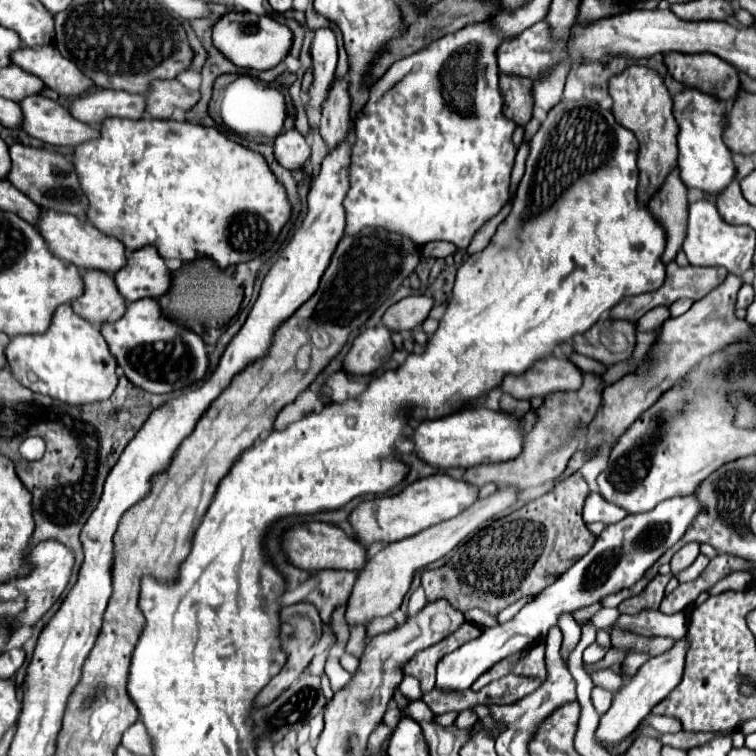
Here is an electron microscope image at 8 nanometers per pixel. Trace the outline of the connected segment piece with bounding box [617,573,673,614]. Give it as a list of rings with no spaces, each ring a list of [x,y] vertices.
[[[672,573],[655,576],[649,586],[639,594],[639,596],[631,596],[629,600],[623,600],[621,606],[617,606],[617,610],[621,614],[633,614],[633,612],[643,612],[645,609],[659,610],[659,606],[664,597],[666,584],[669,582]]]

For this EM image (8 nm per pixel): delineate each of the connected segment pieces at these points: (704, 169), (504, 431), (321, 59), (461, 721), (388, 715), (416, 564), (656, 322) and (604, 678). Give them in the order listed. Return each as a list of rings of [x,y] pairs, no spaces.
[[[685,88],[673,96],[673,114],[679,124],[679,172],[681,180],[687,188],[699,188],[709,194],[719,194],[729,182],[735,180],[735,164],[731,160],[729,148],[723,144],[723,128],[725,128],[725,104],[721,100],[709,100],[697,88]]]
[[[477,408],[453,412],[453,416],[441,416],[437,420],[423,420],[415,428],[413,446],[413,454],[437,470],[471,468],[477,464],[513,460],[521,454],[523,434],[519,432],[519,418],[505,412]]]
[[[319,28],[315,32],[315,40],[311,46],[313,56],[313,86],[309,90],[309,104],[313,108],[321,108],[327,90],[335,76],[337,66],[337,40],[331,28]]]
[[[465,710],[465,712],[461,712],[461,714],[459,714],[459,718],[457,718],[455,726],[459,726],[459,728],[471,728],[471,726],[475,726],[477,722],[479,722],[477,714],[475,714],[473,710]]]
[[[392,705],[388,707],[387,711],[385,712],[383,716],[383,723],[385,723],[391,729],[395,729],[401,717],[401,711],[395,705]]]
[[[507,486],[503,490],[497,490],[495,494],[491,494],[485,500],[477,500],[477,504],[473,504],[471,508],[461,512],[461,516],[455,516],[453,520],[445,520],[433,528],[425,528],[419,534],[409,536],[405,540],[393,542],[385,550],[375,554],[369,560],[369,564],[365,564],[365,568],[359,572],[359,578],[353,586],[353,592],[351,592],[351,598],[347,604],[347,614],[345,614],[347,624],[369,624],[375,616],[387,616],[387,614],[395,612],[401,606],[403,596],[407,594],[413,574],[417,570],[447,556],[461,540],[465,540],[471,532],[475,532],[487,520],[495,520],[495,518],[503,516],[503,510],[515,506],[517,500],[519,500],[519,492],[515,488]]]
[[[661,306],[661,308],[653,308],[653,310],[649,310],[637,324],[639,324],[639,330],[649,332],[649,330],[659,328],[667,318],[669,318],[669,308]]]
[[[610,668],[595,672],[591,678],[593,678],[593,682],[595,682],[597,686],[601,686],[601,688],[605,688],[605,690],[611,690],[611,692],[617,692],[617,690],[623,686],[623,680]]]

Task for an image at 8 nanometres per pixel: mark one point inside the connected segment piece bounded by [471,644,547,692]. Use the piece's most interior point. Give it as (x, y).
(533, 664)

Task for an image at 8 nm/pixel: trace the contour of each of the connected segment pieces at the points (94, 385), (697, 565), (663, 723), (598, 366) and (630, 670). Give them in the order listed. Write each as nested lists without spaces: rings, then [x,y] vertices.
[[[69,304],[57,308],[45,334],[11,338],[7,346],[7,362],[23,386],[65,404],[107,400],[117,386],[117,360],[111,356],[105,338],[97,326],[77,316]]]
[[[699,554],[697,556],[697,560],[689,566],[689,568],[685,568],[685,570],[681,570],[677,574],[677,580],[679,582],[687,582],[687,580],[695,580],[703,570],[705,570],[705,566],[709,564],[709,558],[705,556],[705,554]]]
[[[649,714],[647,716],[647,722],[657,728],[659,732],[679,732],[681,730],[681,722],[671,718],[671,716],[655,716],[655,714]]]
[[[573,352],[573,354],[569,356],[569,360],[571,360],[573,364],[577,364],[577,368],[581,368],[581,370],[585,370],[585,372],[603,372],[603,370],[605,370],[605,366],[603,366],[601,362],[595,362],[595,360],[591,360],[591,358],[585,358],[585,356],[577,354],[577,352]]]
[[[635,652],[635,654],[629,654],[627,658],[625,658],[625,666],[623,668],[627,668],[627,670],[623,670],[625,674],[627,674],[627,678],[629,676],[633,676],[637,670],[639,670],[639,666],[641,664],[645,664],[649,660],[649,654],[643,654],[643,652]]]

